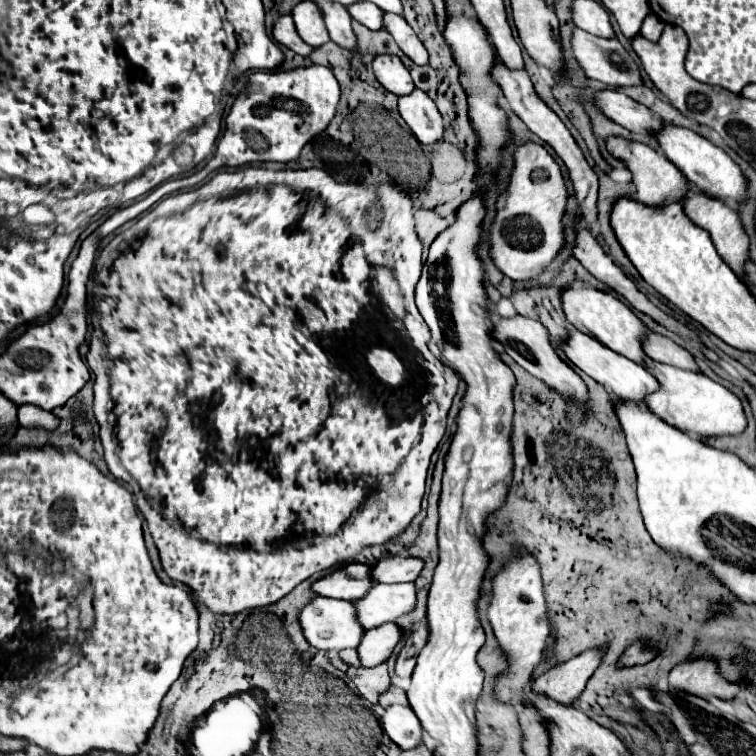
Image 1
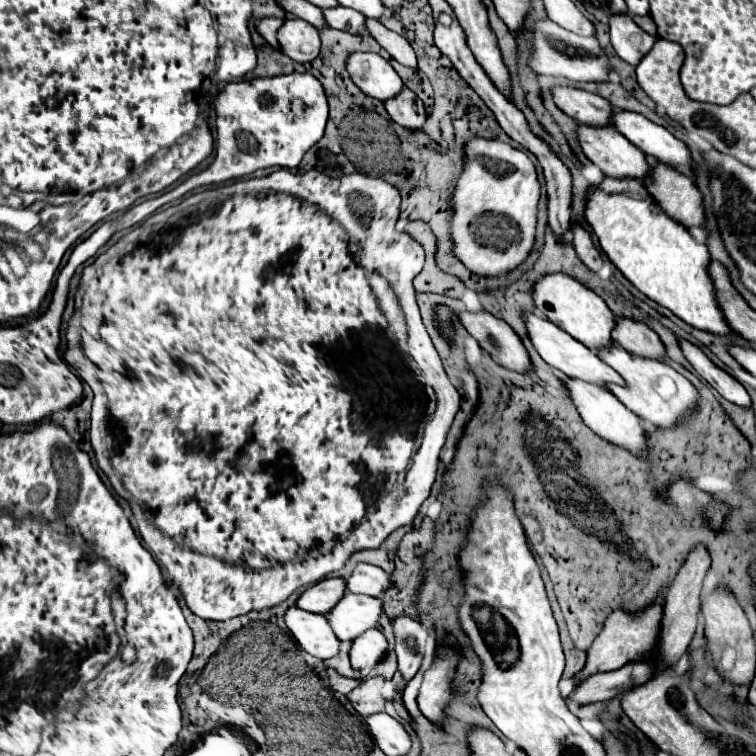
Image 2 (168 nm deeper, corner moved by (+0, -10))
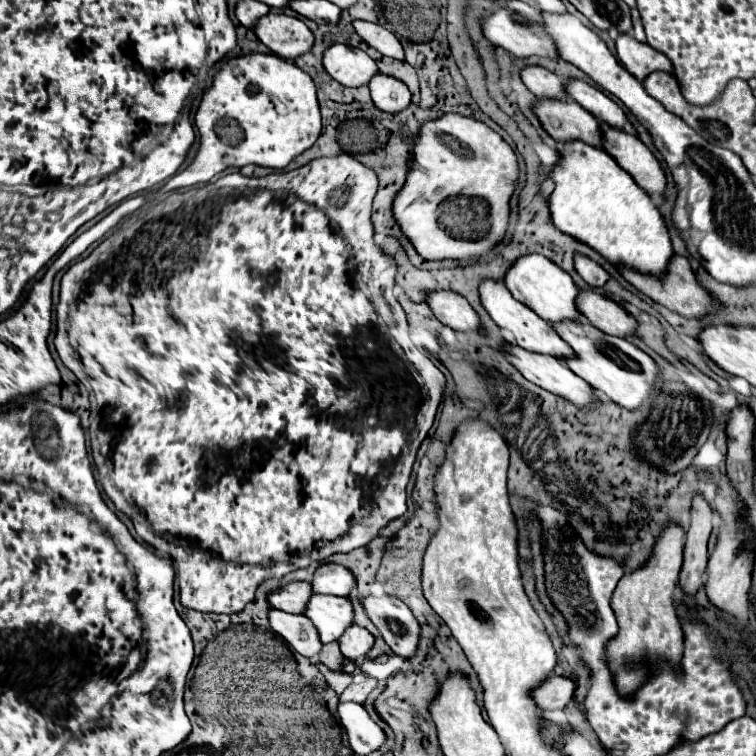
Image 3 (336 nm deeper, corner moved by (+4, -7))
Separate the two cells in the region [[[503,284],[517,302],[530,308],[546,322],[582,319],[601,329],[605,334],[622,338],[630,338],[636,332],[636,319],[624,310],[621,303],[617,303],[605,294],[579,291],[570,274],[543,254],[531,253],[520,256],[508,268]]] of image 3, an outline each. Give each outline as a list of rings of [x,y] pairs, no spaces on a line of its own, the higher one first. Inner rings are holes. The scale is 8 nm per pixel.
[[[531,253],[520,256],[508,268],[503,284],[517,302],[530,308],[546,322],[582,319],[580,312],[575,309],[575,299],[579,294],[578,285],[574,283],[568,272],[543,254]]]
[[[579,291],[575,299],[575,309],[580,312],[582,320],[593,324],[596,328],[622,338],[630,338],[636,332],[636,319],[605,294],[593,291]]]

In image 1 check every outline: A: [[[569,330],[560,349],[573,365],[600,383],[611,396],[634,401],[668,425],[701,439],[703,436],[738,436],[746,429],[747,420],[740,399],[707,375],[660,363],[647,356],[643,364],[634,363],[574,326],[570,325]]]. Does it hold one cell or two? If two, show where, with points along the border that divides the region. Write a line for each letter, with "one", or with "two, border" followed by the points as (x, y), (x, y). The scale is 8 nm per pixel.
A: two, border (643, 364), (659, 385), (644, 398), (645, 407)

